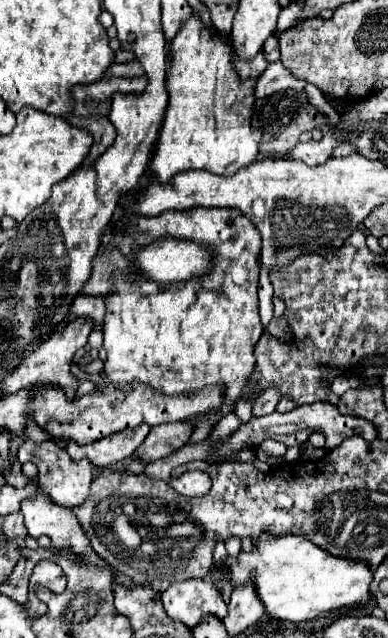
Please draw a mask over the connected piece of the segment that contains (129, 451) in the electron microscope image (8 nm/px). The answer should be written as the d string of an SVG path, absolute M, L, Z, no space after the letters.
M141 424L135 430L121 430L117 434L111 434L107 438L101 438L97 442L85 444L85 446L69 442L67 452L73 460L89 458L97 466L109 466L127 456L133 456L137 446L141 446L141 442L147 438L149 430L151 428L147 424Z

